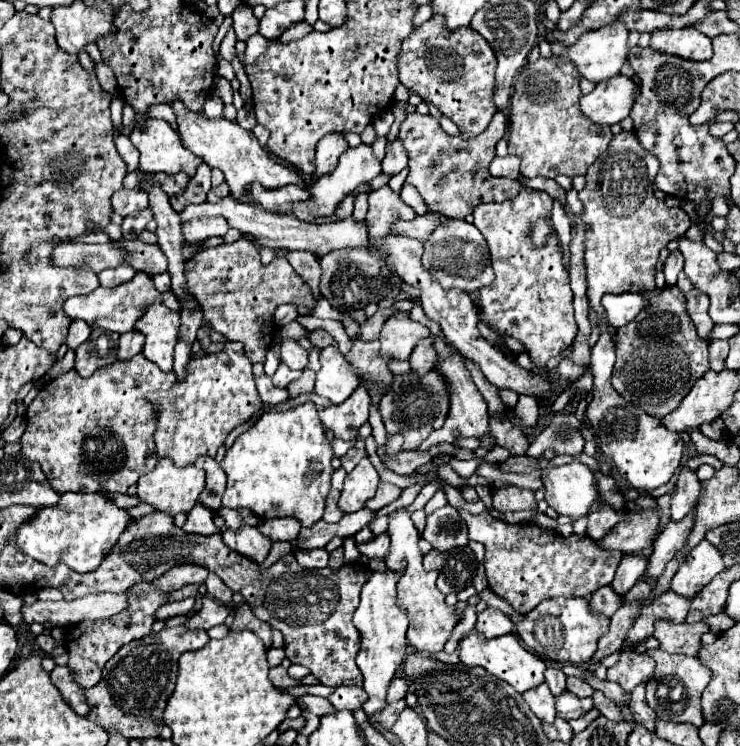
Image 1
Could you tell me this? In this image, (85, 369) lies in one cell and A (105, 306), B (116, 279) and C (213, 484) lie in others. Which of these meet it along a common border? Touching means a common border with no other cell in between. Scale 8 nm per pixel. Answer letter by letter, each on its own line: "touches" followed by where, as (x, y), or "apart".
A: touches (105, 330)
B: apart
C: apart

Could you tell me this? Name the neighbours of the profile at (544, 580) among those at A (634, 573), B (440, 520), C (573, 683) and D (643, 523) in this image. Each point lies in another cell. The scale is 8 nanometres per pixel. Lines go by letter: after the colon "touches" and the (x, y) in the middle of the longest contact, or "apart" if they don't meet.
A: touches (616, 569)
B: touches (465, 523)
C: apart
D: touches (606, 549)

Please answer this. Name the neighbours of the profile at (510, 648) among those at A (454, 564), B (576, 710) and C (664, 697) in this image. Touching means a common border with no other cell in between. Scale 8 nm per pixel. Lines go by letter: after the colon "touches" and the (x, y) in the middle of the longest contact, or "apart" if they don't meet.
A: apart
B: apart
C: apart

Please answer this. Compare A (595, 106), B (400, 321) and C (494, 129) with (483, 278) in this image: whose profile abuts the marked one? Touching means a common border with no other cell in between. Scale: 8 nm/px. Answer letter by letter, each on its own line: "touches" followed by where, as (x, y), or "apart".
A: apart
B: apart
C: touches (455, 218)

